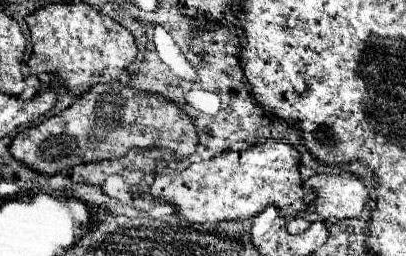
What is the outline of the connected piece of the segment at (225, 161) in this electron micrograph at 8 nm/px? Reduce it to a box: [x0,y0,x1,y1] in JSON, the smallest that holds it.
[149,140,315,224]

